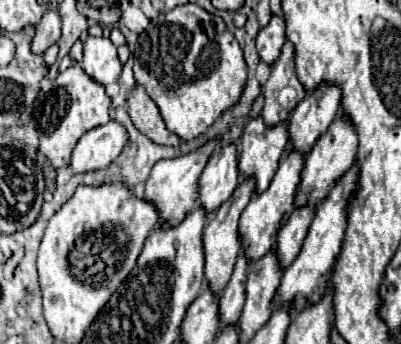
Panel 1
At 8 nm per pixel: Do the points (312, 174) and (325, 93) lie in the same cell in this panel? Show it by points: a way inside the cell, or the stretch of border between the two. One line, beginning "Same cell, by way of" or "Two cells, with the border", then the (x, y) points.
Two cells, with the border (307, 155), (314, 147), (316, 140), (326, 132), (332, 120), (342, 110)

